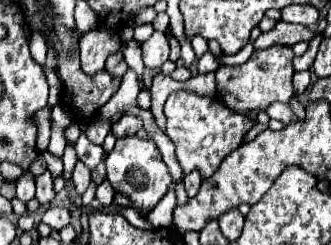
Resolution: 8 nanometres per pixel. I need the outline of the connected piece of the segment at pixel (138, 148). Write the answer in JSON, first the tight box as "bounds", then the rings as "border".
{"bounds":[106,135,172,211],"border":[[[136,135],[116,141],[106,159],[106,179],[110,181],[114,191],[128,197],[132,207],[138,211],[152,211],[172,185],[172,175],[168,173],[168,167],[164,165],[154,141],[138,139]]]}

